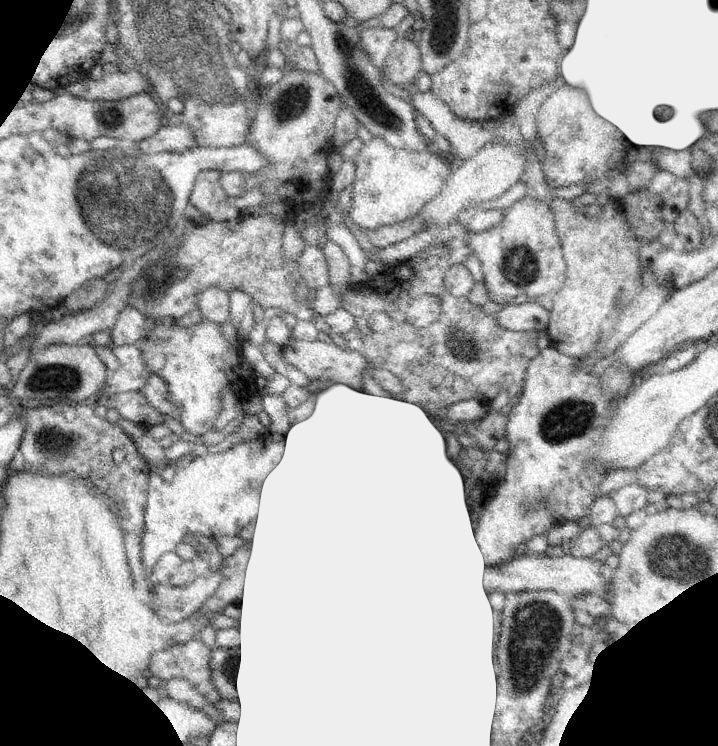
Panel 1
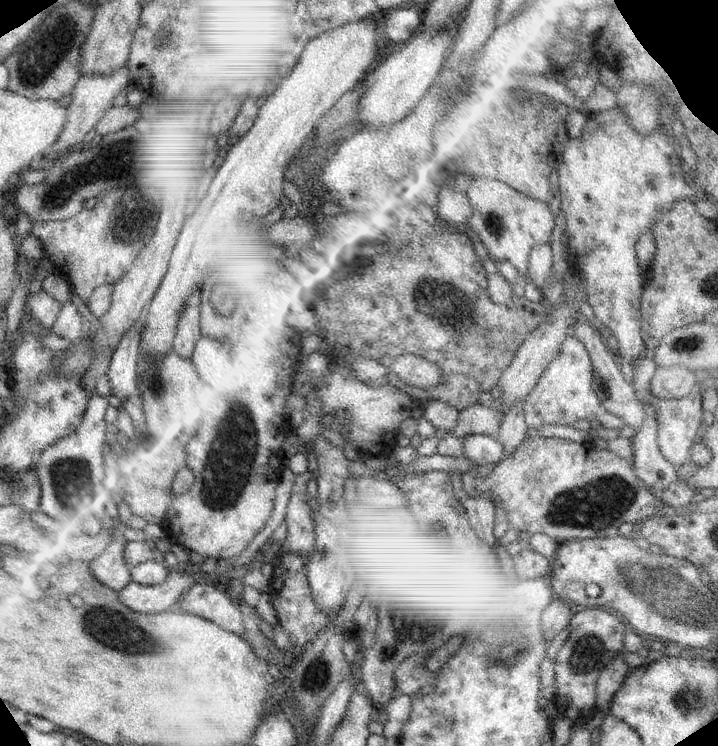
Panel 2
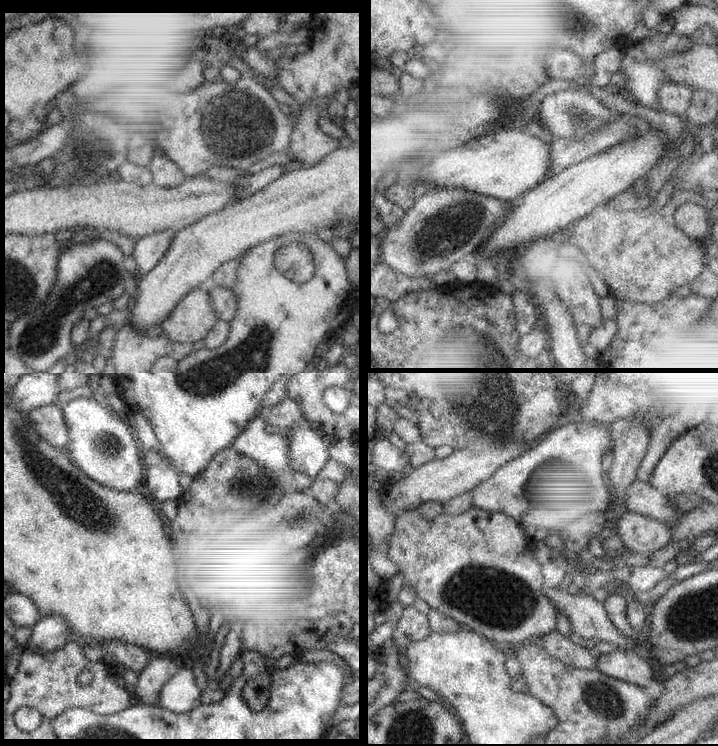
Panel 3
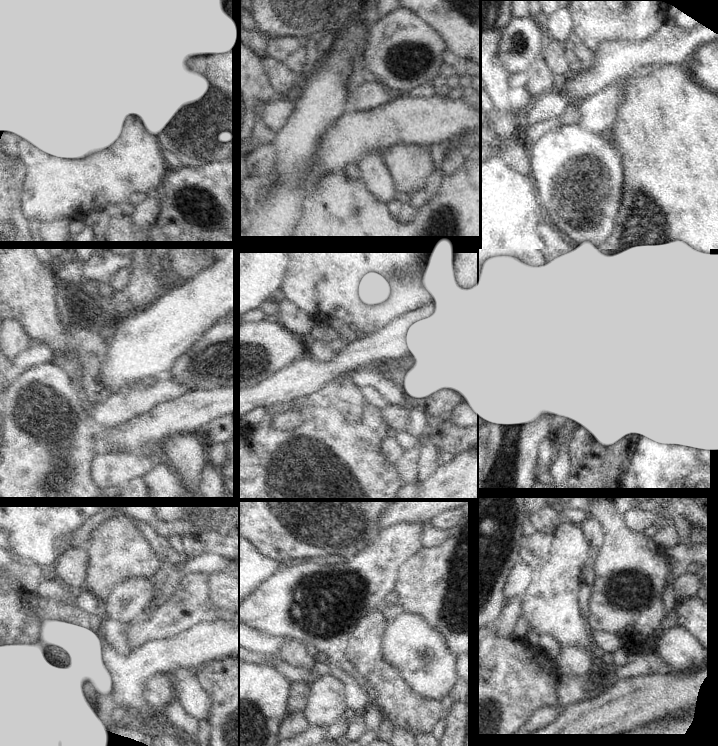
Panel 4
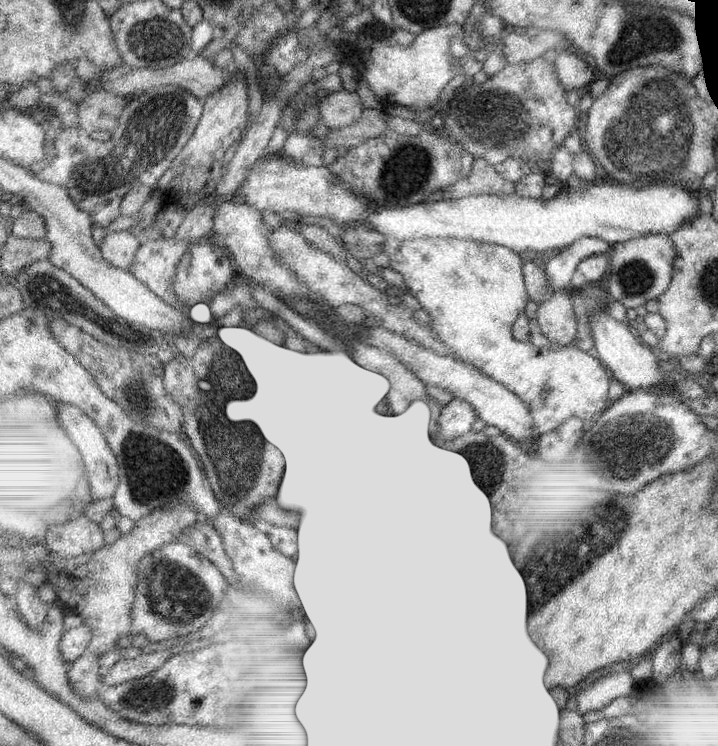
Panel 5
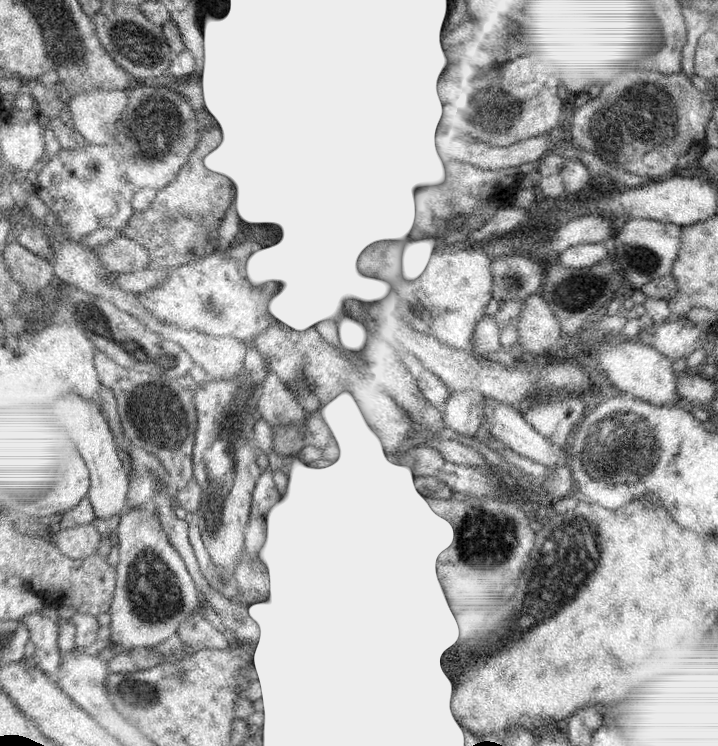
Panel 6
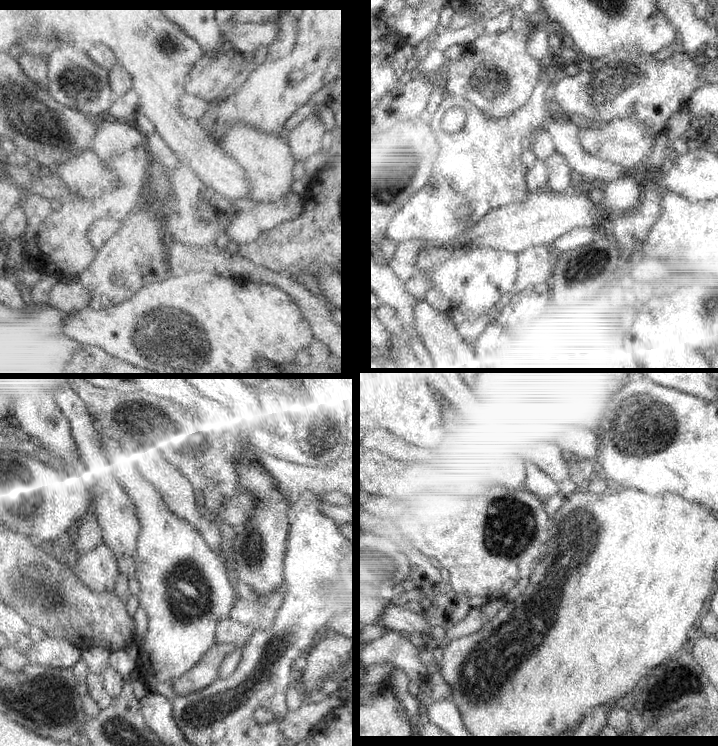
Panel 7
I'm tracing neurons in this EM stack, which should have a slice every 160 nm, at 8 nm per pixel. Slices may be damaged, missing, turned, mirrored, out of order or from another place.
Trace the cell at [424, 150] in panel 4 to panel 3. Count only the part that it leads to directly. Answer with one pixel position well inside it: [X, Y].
[190, 320]

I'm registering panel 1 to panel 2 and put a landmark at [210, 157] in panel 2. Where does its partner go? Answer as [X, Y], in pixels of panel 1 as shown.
[541, 542]

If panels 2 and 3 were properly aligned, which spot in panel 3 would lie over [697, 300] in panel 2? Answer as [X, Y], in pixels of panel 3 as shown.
[701, 476]

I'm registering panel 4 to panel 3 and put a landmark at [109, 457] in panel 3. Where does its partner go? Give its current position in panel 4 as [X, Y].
[581, 201]

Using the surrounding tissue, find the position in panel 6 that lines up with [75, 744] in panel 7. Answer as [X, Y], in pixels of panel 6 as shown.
[11, 694]

